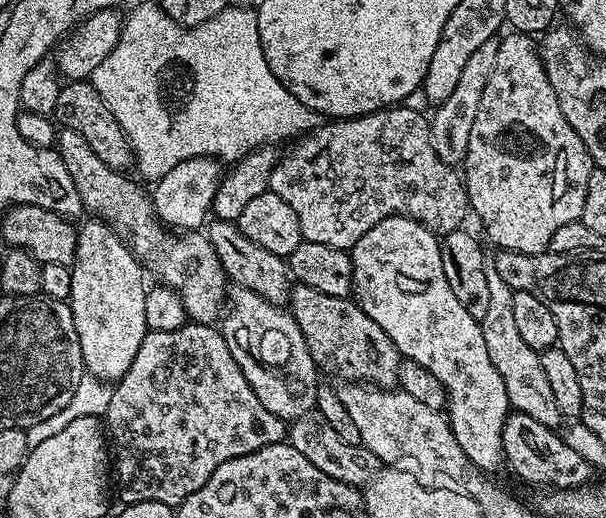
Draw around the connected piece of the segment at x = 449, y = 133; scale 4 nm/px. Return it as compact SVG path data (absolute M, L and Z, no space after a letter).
M499 40L483 43L483 47L479 47L471 59L467 59L459 83L455 83L455 91L451 91L451 95L447 95L447 99L443 99L443 103L432 110L434 113L431 113L429 123L431 145L445 165L457 167L465 160L467 142L471 139L471 126L475 123L475 111L479 111L479 99L483 99L483 87L487 87L487 79L491 79L491 67L495 67L498 51Z

